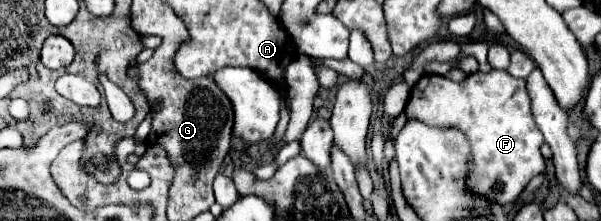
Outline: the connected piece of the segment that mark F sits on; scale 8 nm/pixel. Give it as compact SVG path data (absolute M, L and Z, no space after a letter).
M507 70L475 72L461 82L423 74L413 86L413 100L409 98L405 114L407 120L419 120L441 130L455 128L467 136L471 156L467 158L465 186L489 202L511 204L533 176L545 172L545 158L539 152L543 134L531 114L525 80L513 78Z

